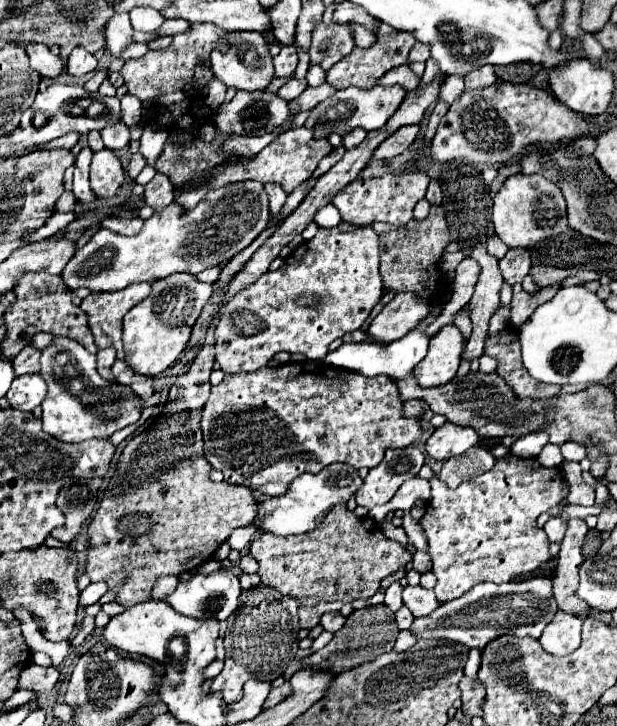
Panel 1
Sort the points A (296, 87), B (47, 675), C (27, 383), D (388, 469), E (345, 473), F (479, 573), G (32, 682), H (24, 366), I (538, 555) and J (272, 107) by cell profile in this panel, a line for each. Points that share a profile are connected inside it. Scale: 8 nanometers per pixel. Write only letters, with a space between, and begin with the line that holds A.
A
B G
C
D
E
F I
H
J

